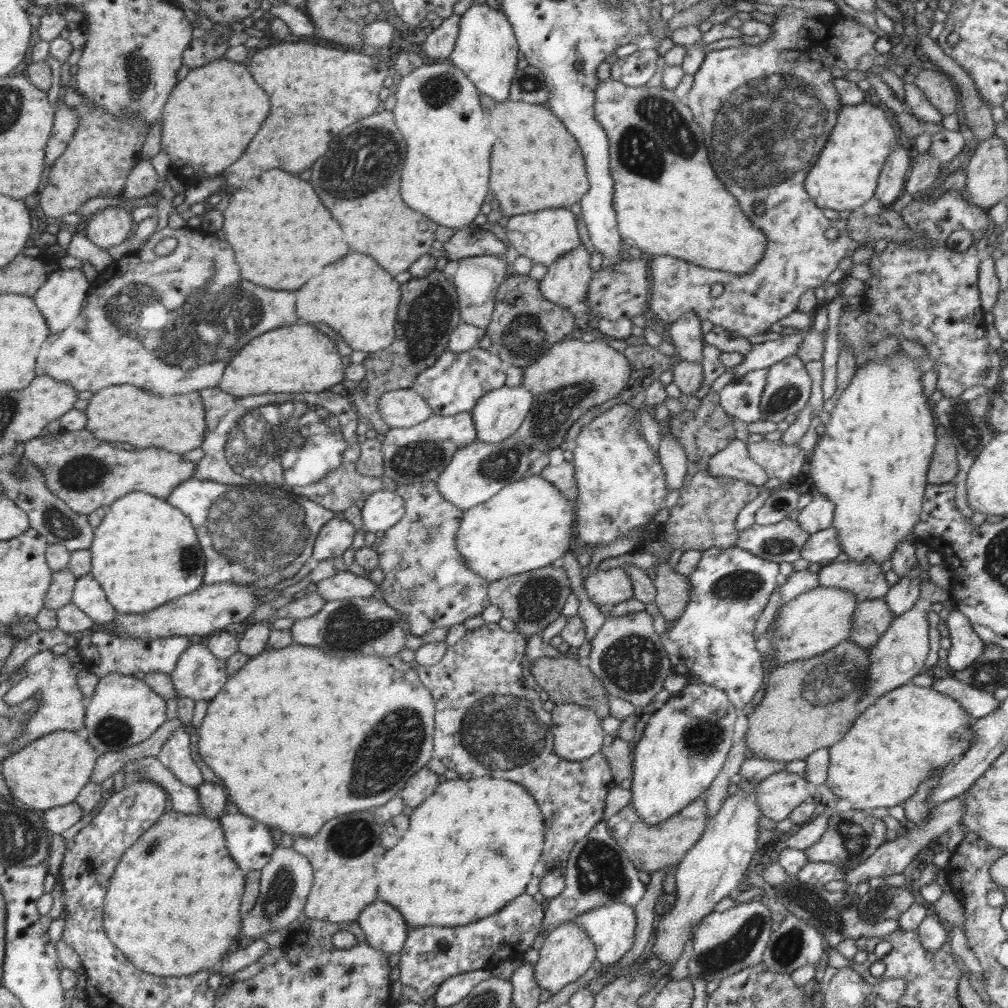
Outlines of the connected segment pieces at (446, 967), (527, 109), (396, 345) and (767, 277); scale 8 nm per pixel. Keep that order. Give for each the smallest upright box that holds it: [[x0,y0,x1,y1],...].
[[397,893,544,1002],[490,99,590,218],[348,269,462,434],[647,5,892,337]]

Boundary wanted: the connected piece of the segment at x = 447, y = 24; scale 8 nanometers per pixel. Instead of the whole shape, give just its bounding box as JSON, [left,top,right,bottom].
[416,13,460,61]

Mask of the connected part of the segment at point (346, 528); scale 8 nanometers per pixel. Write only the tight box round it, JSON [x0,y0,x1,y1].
[312,517,356,561]

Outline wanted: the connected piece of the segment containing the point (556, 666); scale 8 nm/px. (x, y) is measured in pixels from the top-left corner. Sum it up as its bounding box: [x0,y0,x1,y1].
[531,658,610,720]

